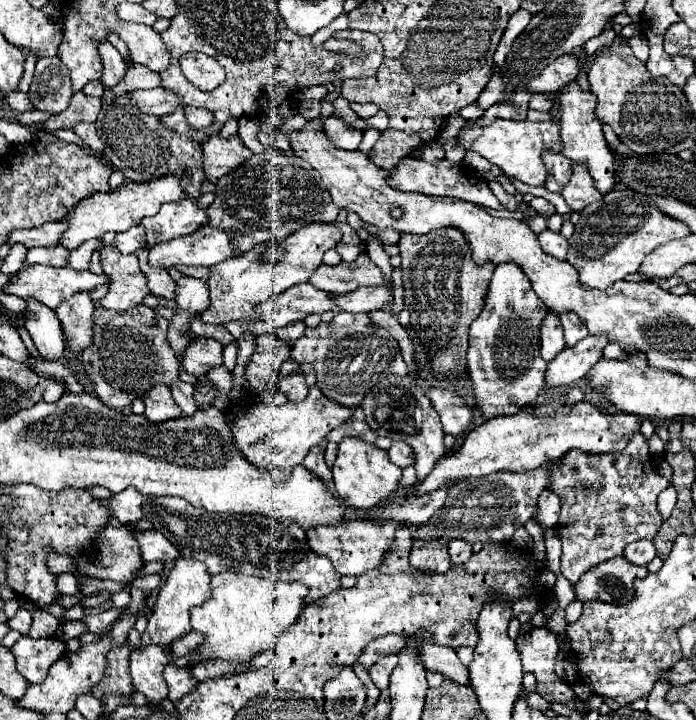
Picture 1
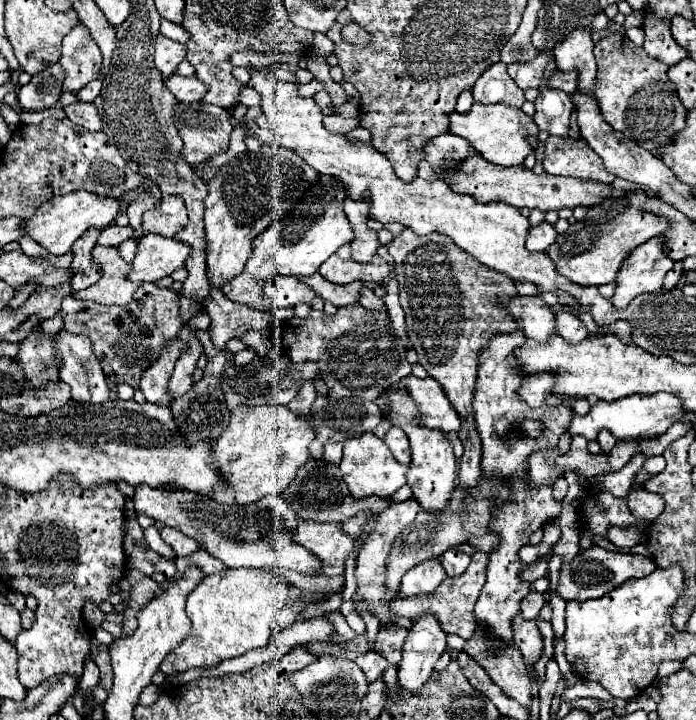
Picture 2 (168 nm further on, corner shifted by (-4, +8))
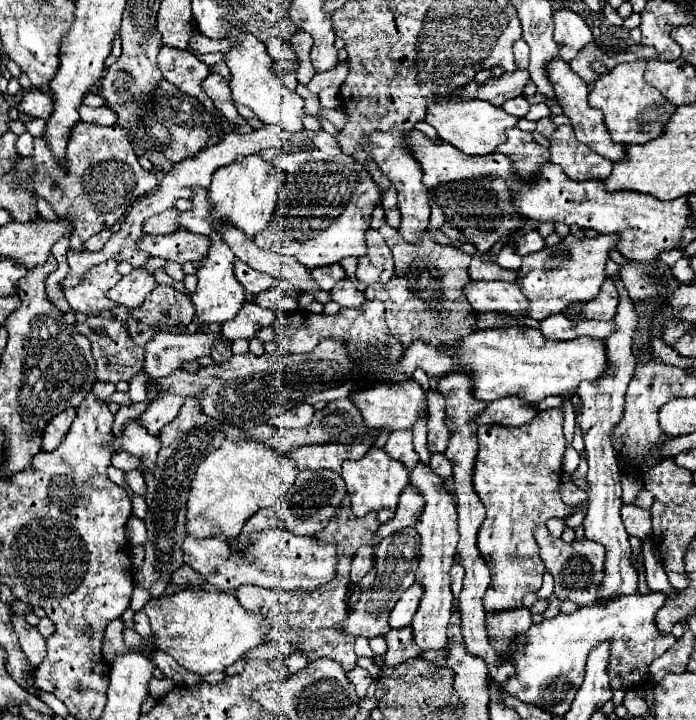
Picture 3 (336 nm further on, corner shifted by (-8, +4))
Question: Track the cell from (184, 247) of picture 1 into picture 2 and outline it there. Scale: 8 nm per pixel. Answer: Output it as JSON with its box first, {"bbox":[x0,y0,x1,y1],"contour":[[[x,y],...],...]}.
{"bbox":[129,235,191,283],"contour":[[[145,235],[139,239],[137,255],[131,263],[129,279],[145,283],[145,281],[159,281],[169,277],[173,271],[183,267],[185,259],[189,257],[191,247],[179,243],[175,239],[165,239],[161,235]]]}

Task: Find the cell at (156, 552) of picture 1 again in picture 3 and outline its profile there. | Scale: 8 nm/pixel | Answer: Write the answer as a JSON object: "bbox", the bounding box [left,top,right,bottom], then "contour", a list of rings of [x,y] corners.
{"bbox":[183,529,337,591],"contour":[[[267,529],[259,535],[253,535],[253,543],[247,547],[243,557],[235,557],[229,549],[229,543],[221,537],[197,539],[187,535],[183,545],[183,561],[201,573],[211,585],[221,591],[231,591],[241,585],[259,585],[271,589],[309,589],[313,591],[319,585],[329,583],[337,573],[337,547],[321,543],[315,537],[293,535],[287,529]]]}

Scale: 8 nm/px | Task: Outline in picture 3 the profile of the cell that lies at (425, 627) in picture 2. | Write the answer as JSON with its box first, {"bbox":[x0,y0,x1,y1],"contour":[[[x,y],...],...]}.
{"bbox":[409,463,459,651],"contour":[[[417,463],[413,467],[413,471],[409,473],[409,481],[419,491],[419,495],[425,499],[425,509],[415,525],[417,533],[421,535],[421,559],[419,559],[419,567],[415,571],[415,577],[417,577],[417,583],[421,583],[425,587],[425,595],[423,595],[419,609],[417,609],[413,623],[411,623],[413,639],[421,651],[445,649],[447,647],[447,633],[445,631],[447,631],[451,611],[453,611],[449,569],[455,563],[453,557],[455,557],[455,547],[459,541],[459,533],[455,527],[455,519],[457,519],[455,497],[453,497],[453,491],[449,489],[447,481],[443,477],[439,477],[431,469],[431,465]]]}

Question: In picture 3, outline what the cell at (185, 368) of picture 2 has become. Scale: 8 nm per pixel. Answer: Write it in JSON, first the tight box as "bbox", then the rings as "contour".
{"bbox":[141,391,185,433],"contour":[[[167,391],[149,403],[145,413],[141,413],[141,421],[147,427],[147,431],[159,433],[167,423],[175,419],[183,403],[185,403],[185,397]]]}

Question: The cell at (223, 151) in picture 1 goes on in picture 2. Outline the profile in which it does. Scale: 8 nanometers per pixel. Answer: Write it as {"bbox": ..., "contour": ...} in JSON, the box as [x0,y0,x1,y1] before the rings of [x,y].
{"bbox":[175,103,231,165],"contour":[[[177,103],[175,105],[175,125],[179,129],[179,137],[183,139],[183,149],[181,157],[189,165],[199,165],[207,161],[209,157],[227,151],[229,147],[229,137],[231,137],[231,123],[229,115],[223,107],[215,107],[209,103]]]}

